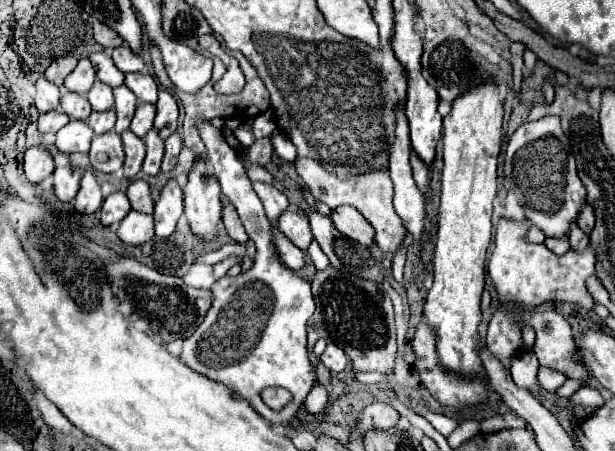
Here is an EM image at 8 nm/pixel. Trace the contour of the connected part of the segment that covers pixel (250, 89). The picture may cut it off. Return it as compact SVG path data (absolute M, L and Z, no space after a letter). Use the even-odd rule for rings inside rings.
M237 51L235 57L237 57L237 61L241 61L241 69L243 69L243 73L245 73L245 77L247 77L247 85L243 87L241 93L237 93L237 95L217 95L217 91L213 89L213 83L209 83L209 85L205 85L195 97L179 97L179 99L183 101L183 107L185 107L183 143L185 143L195 155L203 155L203 151L205 151L205 149L203 149L203 141L201 141L197 129L195 129L195 121L197 121L199 117L203 117L203 119L207 119L207 121L211 121L213 117L231 117L231 115L237 115L237 117L257 117L259 113L267 111L269 105L271 105L269 93L267 93L263 81L259 79L255 67L247 61L247 57L245 57L243 53Z

